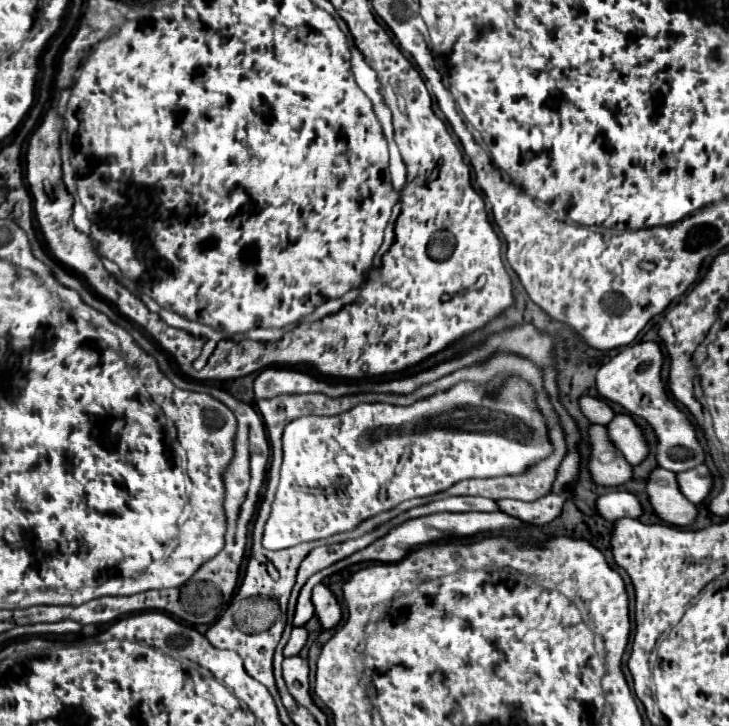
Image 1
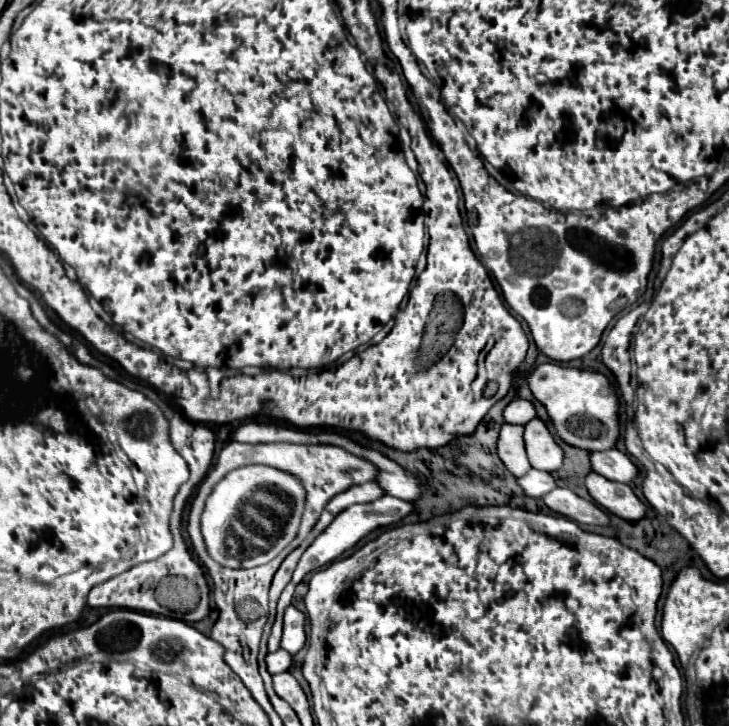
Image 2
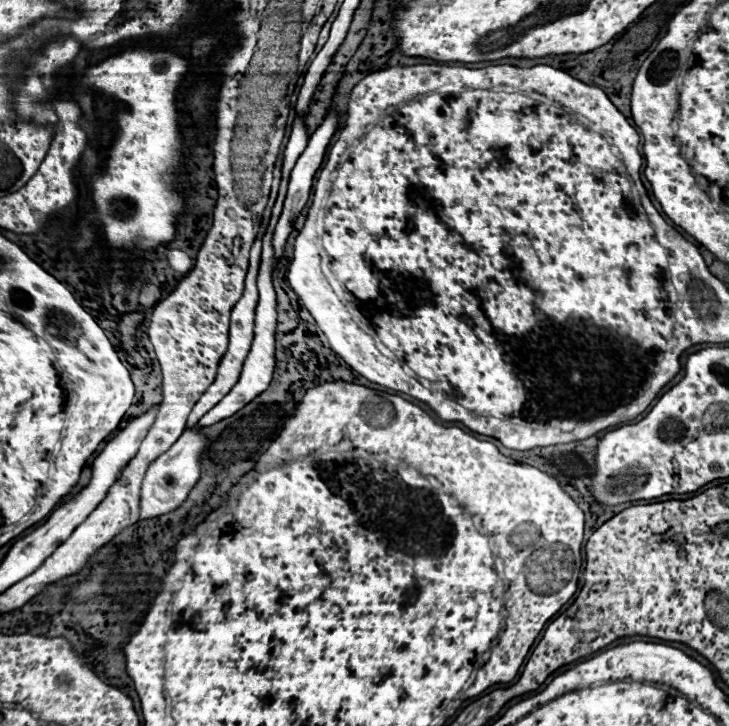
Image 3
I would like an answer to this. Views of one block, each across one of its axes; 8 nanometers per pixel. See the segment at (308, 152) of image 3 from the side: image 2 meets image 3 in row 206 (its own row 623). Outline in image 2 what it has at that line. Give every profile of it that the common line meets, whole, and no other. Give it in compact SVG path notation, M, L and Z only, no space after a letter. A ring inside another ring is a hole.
M288 606L284 612L284 632L282 632L282 648L290 654L296 654L306 642L304 634L304 614L294 606Z

